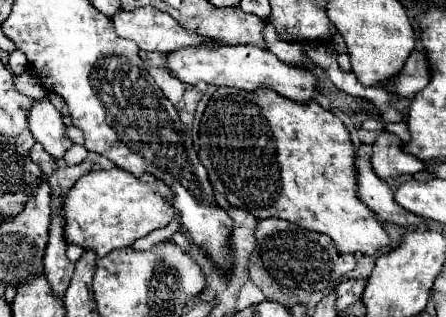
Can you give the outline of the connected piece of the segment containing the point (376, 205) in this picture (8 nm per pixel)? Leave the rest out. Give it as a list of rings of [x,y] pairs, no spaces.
[[[357,155],[355,169],[357,169],[357,195],[379,219],[401,227],[423,223],[419,215],[413,215],[395,203],[393,189],[381,177],[375,175],[369,155]]]

